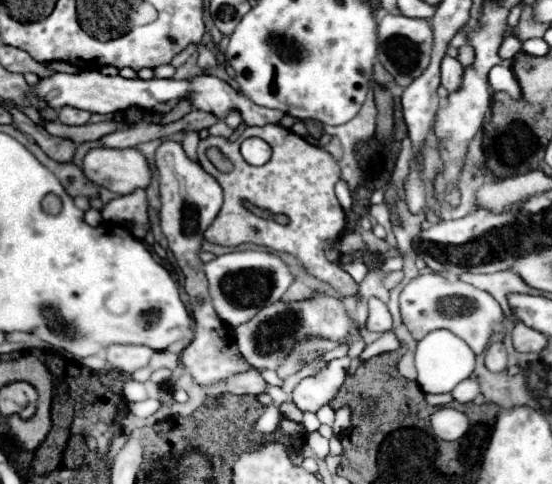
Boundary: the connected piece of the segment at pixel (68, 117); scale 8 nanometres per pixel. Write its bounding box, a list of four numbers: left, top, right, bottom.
[57,107,91,125]

